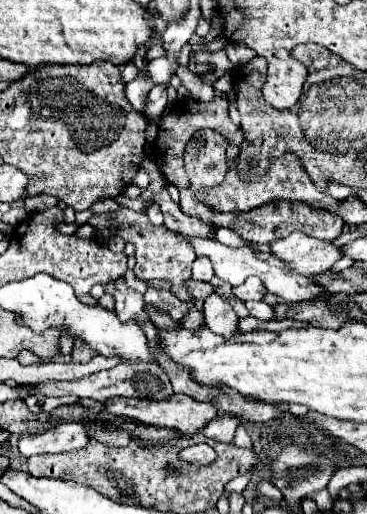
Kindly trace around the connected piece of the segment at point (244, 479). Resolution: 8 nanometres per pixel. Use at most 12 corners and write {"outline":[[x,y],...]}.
{"outline":[[250,472],[230,480],[224,488],[224,498],[230,492],[242,492],[250,482]]}

